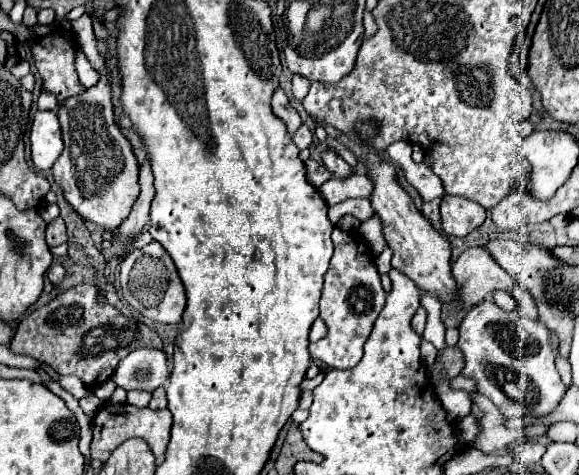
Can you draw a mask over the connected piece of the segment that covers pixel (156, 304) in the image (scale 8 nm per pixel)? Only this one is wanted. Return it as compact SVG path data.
M151 242L139 250L129 252L121 260L121 290L123 298L139 310L145 318L161 322L161 324L179 324L183 310L185 310L185 290L179 280L177 268L171 260L171 256L165 252L165 248L159 246L159 242Z

